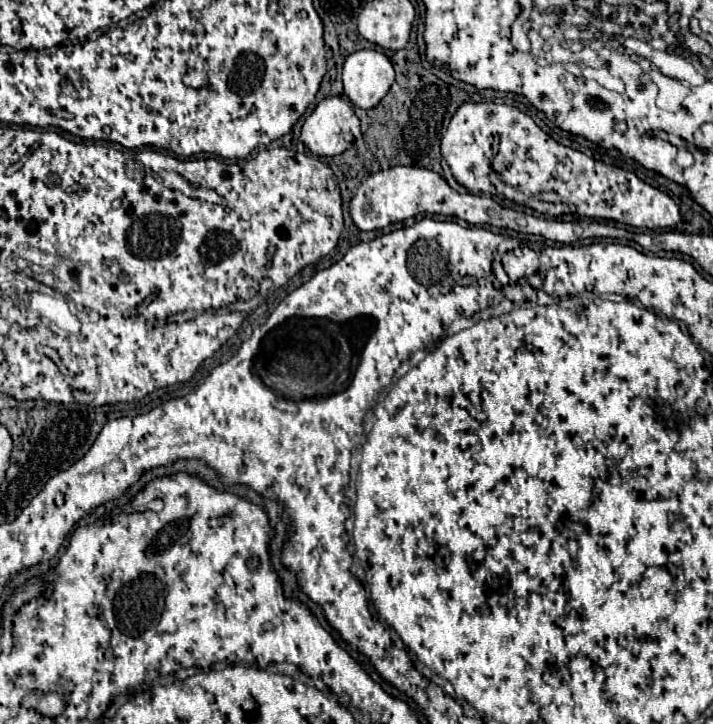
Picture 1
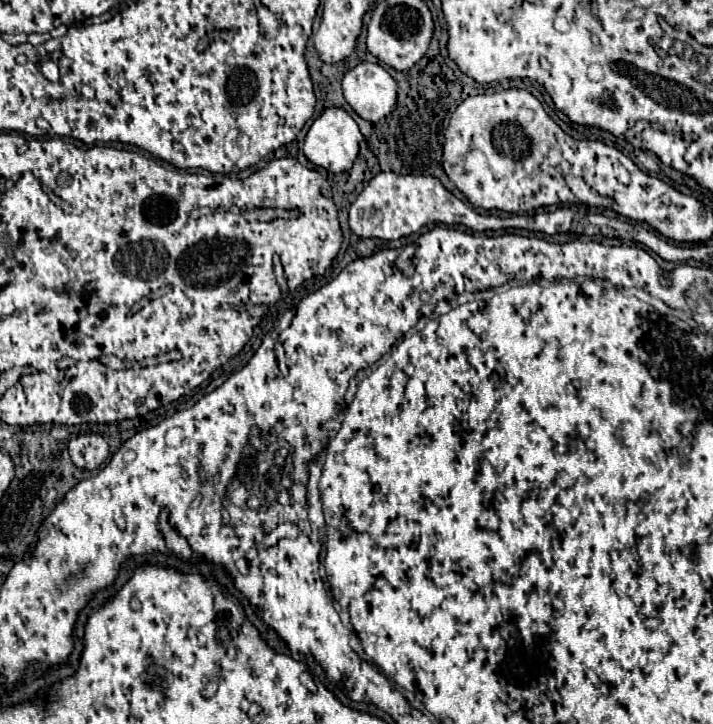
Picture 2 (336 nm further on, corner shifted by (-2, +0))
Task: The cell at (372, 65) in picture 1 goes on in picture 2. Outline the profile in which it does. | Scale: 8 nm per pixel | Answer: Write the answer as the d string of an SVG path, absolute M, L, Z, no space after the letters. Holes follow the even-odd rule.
M361 62L343 76L343 94L361 118L377 122L393 110L397 82L381 64Z

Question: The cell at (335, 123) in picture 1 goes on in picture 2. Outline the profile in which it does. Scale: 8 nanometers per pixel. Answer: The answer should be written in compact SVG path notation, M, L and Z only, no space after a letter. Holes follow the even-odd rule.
M327 108L309 128L303 144L303 152L315 166L323 166L329 172L345 172L353 166L357 154L359 154L359 142L361 132L357 122L343 110L343 108Z

